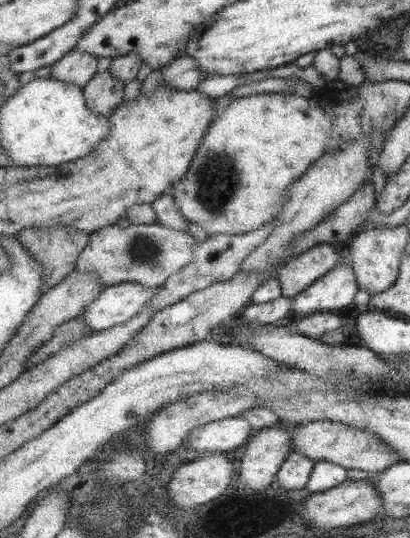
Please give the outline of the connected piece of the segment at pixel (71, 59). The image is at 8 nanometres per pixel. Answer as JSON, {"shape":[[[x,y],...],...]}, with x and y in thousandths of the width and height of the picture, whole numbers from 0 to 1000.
{"shape":[[[180,91],[127,126],[127,143],[205,164],[239,138],[239,110],[229,100]]]}

